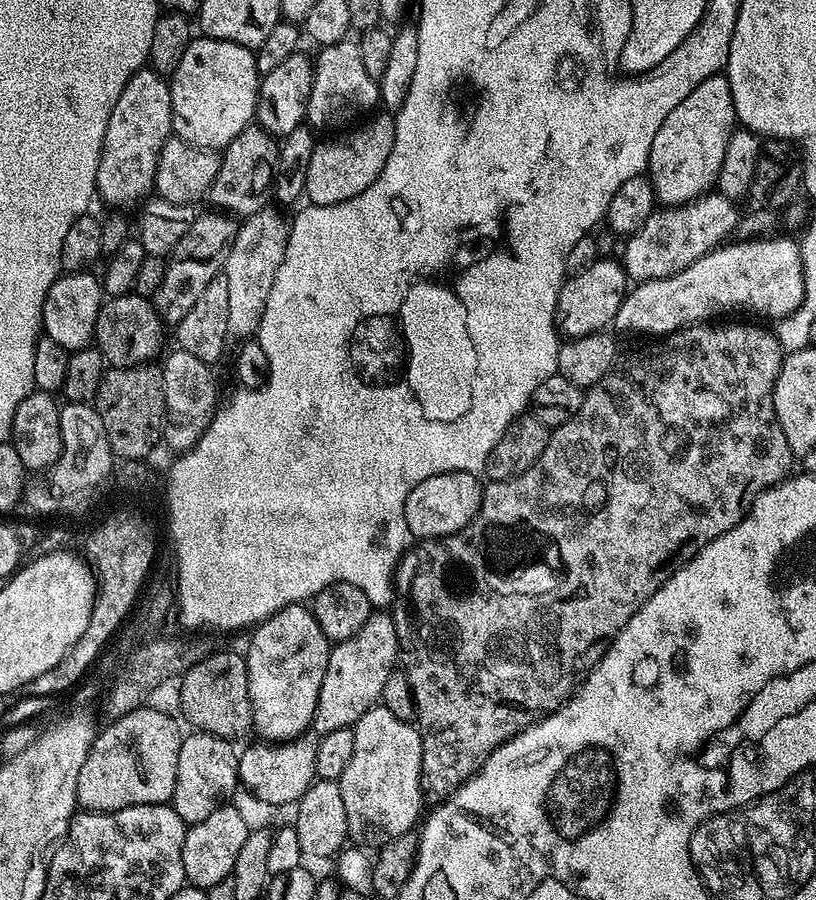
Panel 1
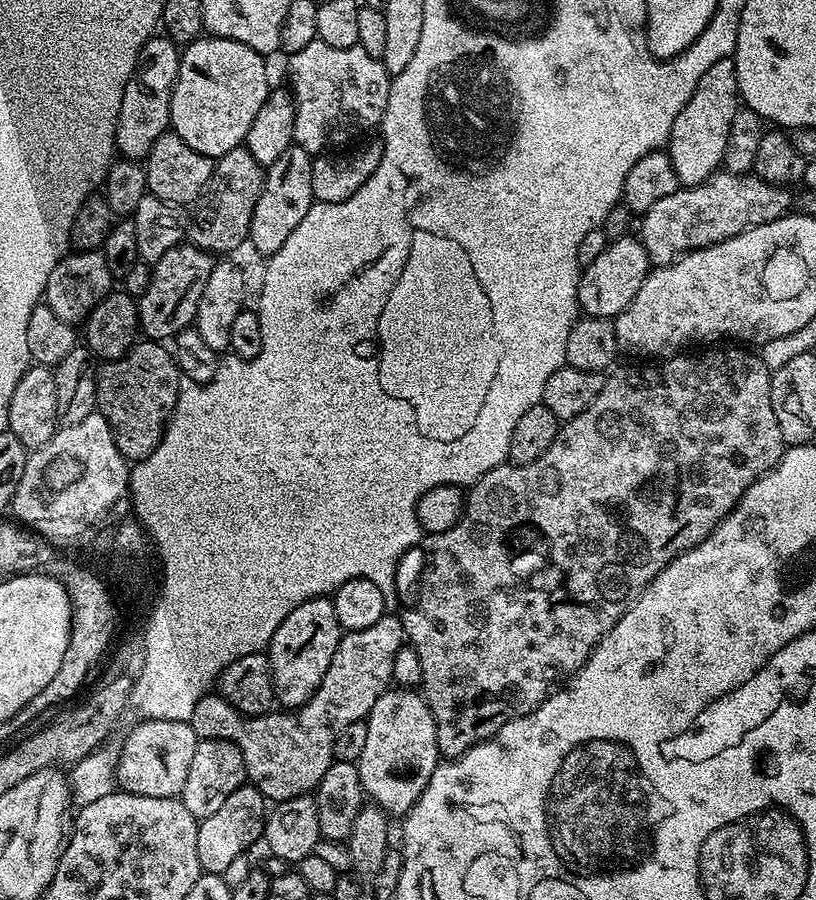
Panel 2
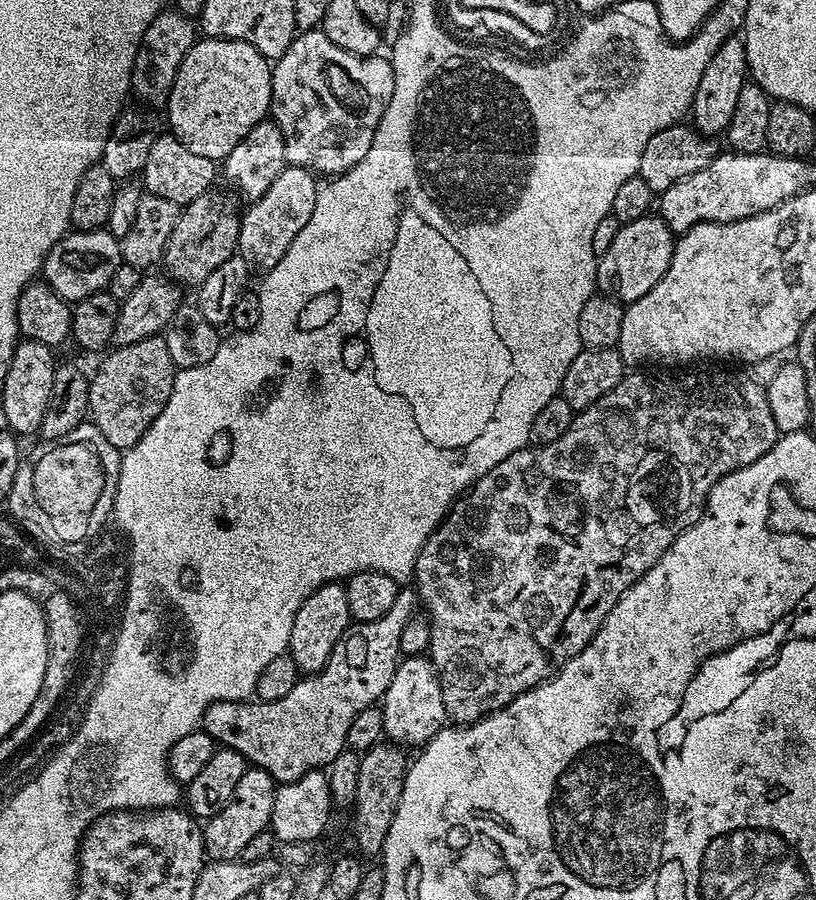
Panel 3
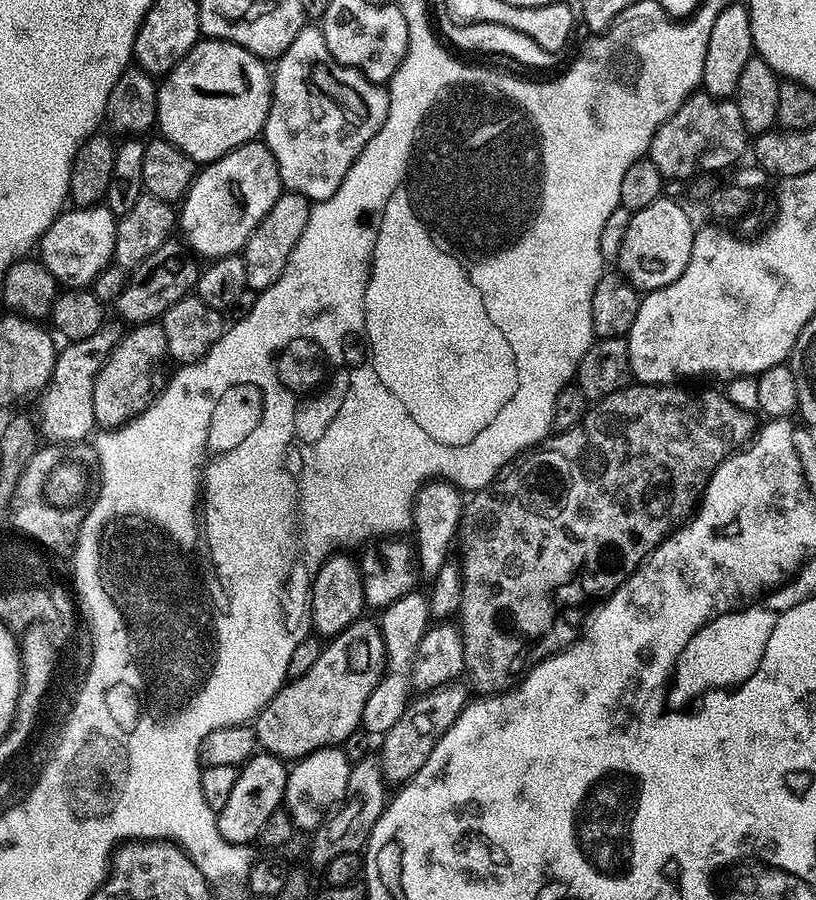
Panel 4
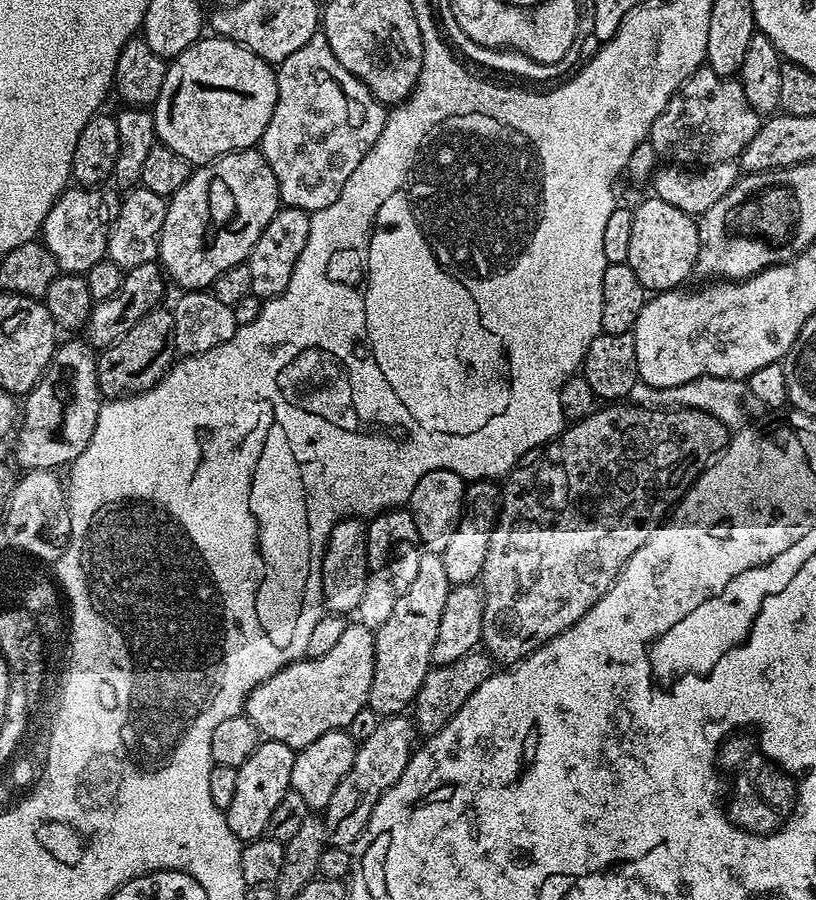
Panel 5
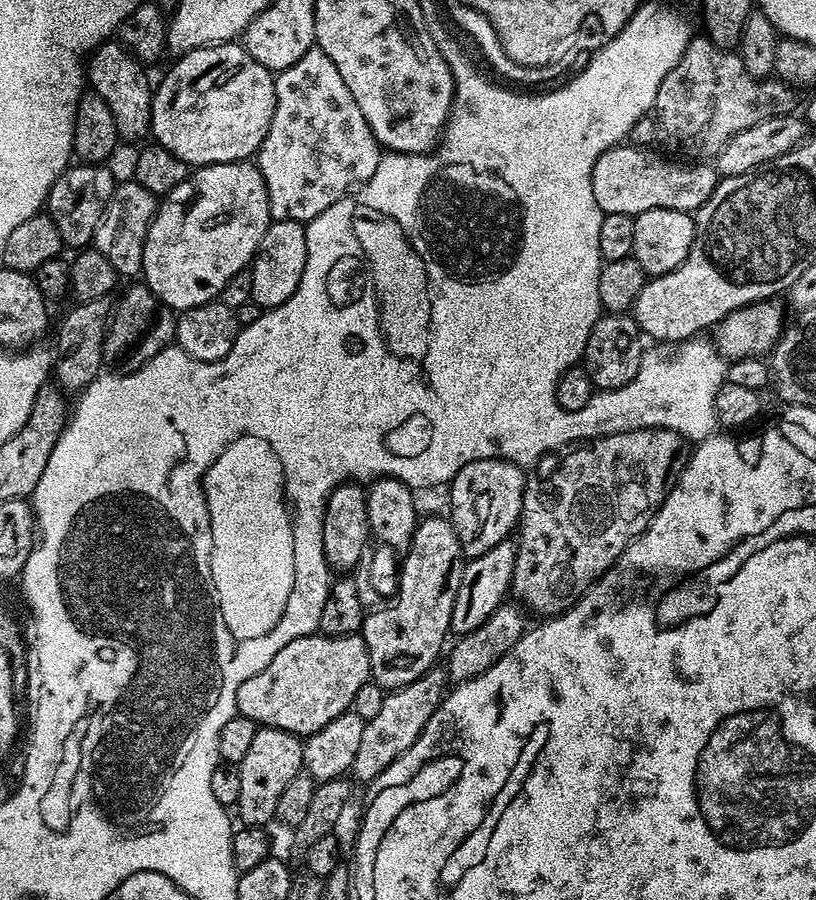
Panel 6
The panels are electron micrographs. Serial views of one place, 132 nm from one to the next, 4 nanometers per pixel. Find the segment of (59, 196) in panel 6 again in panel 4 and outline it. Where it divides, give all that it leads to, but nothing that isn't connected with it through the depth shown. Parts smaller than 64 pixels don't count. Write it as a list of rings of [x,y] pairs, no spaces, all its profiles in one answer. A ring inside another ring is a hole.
[[[93,206],[90,208],[69,207],[61,212],[60,217],[46,230],[46,234],[40,239],[38,245],[38,259],[44,263],[46,270],[54,274],[54,278],[68,288],[83,288],[91,285],[98,274],[109,264],[113,263],[114,238],[116,237],[117,217],[106,206]]]

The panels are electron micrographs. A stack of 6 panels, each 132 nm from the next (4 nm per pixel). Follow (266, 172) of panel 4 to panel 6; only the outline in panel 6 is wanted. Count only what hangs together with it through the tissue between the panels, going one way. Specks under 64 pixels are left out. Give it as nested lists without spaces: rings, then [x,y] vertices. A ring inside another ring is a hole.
[[[252,162],[205,164],[197,167],[174,190],[159,201],[156,216],[146,234],[143,283],[167,308],[177,313],[194,306],[211,304],[234,278],[252,263],[262,234],[266,234],[272,215],[268,209],[268,191],[259,167]]]

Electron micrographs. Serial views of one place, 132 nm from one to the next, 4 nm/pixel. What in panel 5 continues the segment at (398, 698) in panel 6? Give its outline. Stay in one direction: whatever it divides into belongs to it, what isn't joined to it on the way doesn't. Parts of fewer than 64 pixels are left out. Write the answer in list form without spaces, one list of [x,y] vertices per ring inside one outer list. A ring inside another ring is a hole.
[[[407,715],[390,716],[377,723],[374,734],[370,738],[359,741],[354,758],[354,766],[338,782],[338,790],[334,790],[334,798],[322,810],[324,822],[325,841],[333,848],[351,849],[355,840],[363,837],[368,820],[372,817],[372,808],[382,798],[386,789],[398,782],[406,770],[409,759],[413,753],[410,746],[414,737],[414,724]]]

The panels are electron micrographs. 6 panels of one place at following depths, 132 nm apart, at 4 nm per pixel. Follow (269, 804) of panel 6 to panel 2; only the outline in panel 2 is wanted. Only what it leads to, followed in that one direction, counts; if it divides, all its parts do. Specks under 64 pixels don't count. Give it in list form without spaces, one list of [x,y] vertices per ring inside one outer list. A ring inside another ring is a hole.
[[[245,786],[234,790],[226,802],[222,802],[220,809],[210,818],[198,823],[198,862],[201,873],[218,876],[234,862],[234,858],[245,855],[255,840],[259,841],[264,834],[266,819],[266,801],[257,788]]]

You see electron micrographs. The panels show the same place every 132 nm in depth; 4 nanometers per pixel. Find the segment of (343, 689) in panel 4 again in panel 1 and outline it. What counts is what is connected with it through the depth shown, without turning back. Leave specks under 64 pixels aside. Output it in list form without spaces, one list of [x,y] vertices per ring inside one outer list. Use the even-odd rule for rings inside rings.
[[[384,610],[373,611],[366,626],[362,626],[354,638],[346,638],[331,645],[326,678],[322,678],[322,690],[318,694],[318,706],[312,719],[313,733],[351,728],[356,725],[358,718],[362,718],[362,714],[366,714],[366,710],[377,707],[382,685],[397,667],[398,653],[402,648],[401,637],[400,640],[396,637],[396,624],[388,615]],[[305,734],[283,742],[255,742],[239,753],[240,784],[248,787],[264,804],[295,805],[306,794],[308,784],[316,776],[314,754],[318,750],[315,735]],[[288,780],[304,780],[301,784],[288,784]]]

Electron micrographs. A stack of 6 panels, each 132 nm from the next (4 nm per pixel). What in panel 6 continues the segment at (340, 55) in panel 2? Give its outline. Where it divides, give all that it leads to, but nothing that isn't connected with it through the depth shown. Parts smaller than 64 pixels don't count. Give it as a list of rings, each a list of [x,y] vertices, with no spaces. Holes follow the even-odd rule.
[[[312,47],[302,54],[294,66],[279,73],[276,82],[276,109],[270,122],[270,130],[260,144],[258,167],[266,182],[268,191],[268,209],[272,220],[298,220],[307,222],[318,218],[322,210],[334,206],[343,196],[349,195],[357,186],[364,184],[378,170],[382,155],[380,144],[374,138],[354,94],[346,90],[338,66],[326,58],[321,48]]]

